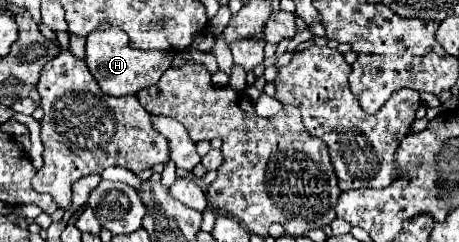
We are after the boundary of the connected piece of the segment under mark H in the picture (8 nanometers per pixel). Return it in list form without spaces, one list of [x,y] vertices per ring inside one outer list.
[[[110,26],[106,30],[98,28],[92,34],[88,34],[86,66],[90,68],[102,92],[110,96],[128,96],[128,94],[136,94],[146,86],[152,86],[154,82],[158,82],[162,72],[170,68],[170,62],[172,56],[168,52],[160,52],[160,50],[144,52],[132,48],[128,44],[128,36],[124,34],[124,30],[118,30],[116,26]]]

